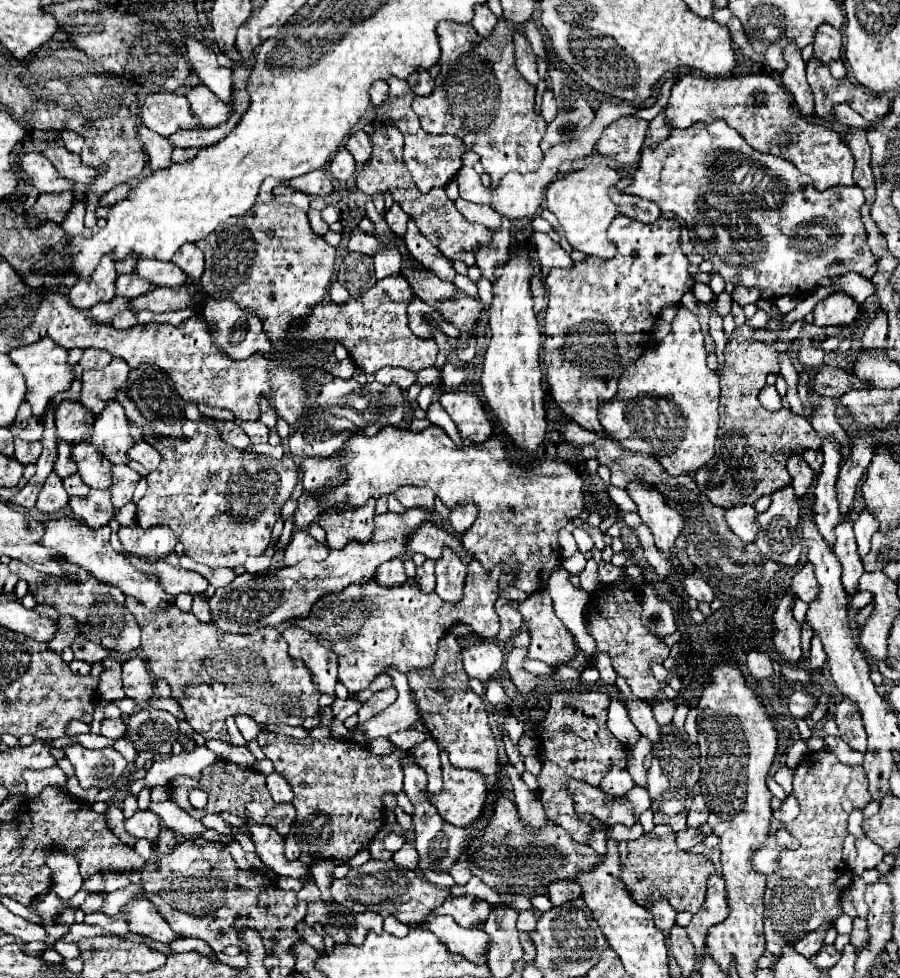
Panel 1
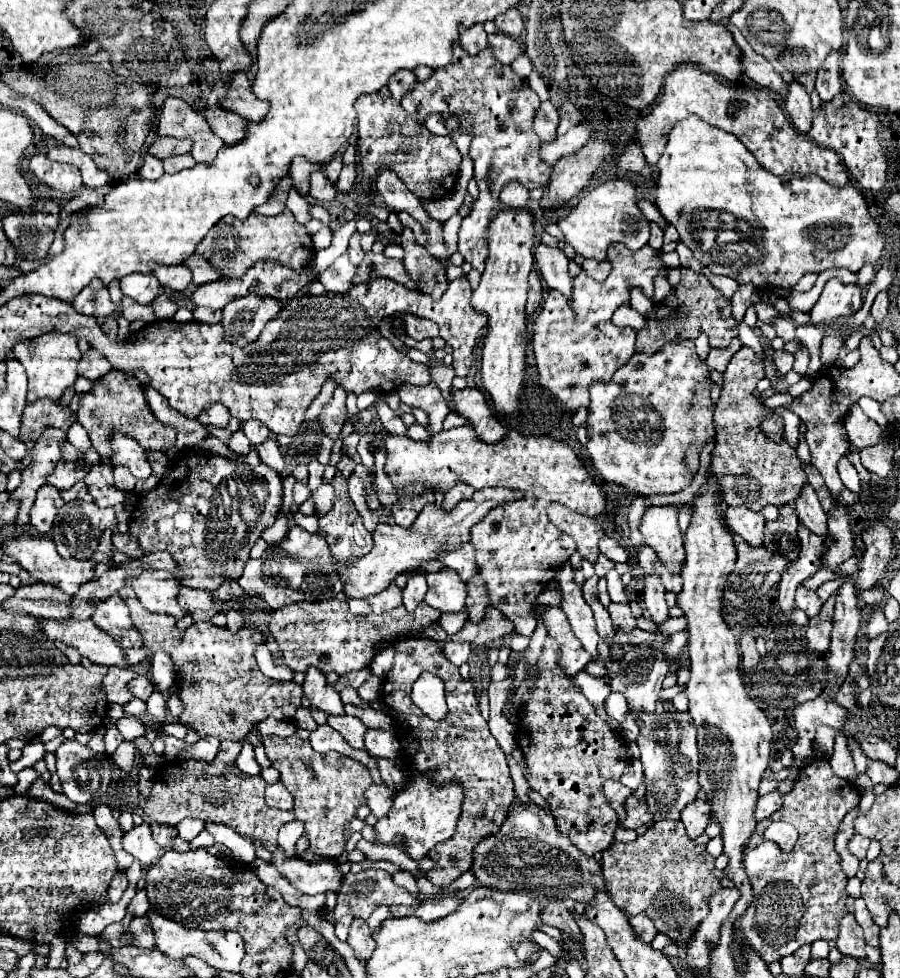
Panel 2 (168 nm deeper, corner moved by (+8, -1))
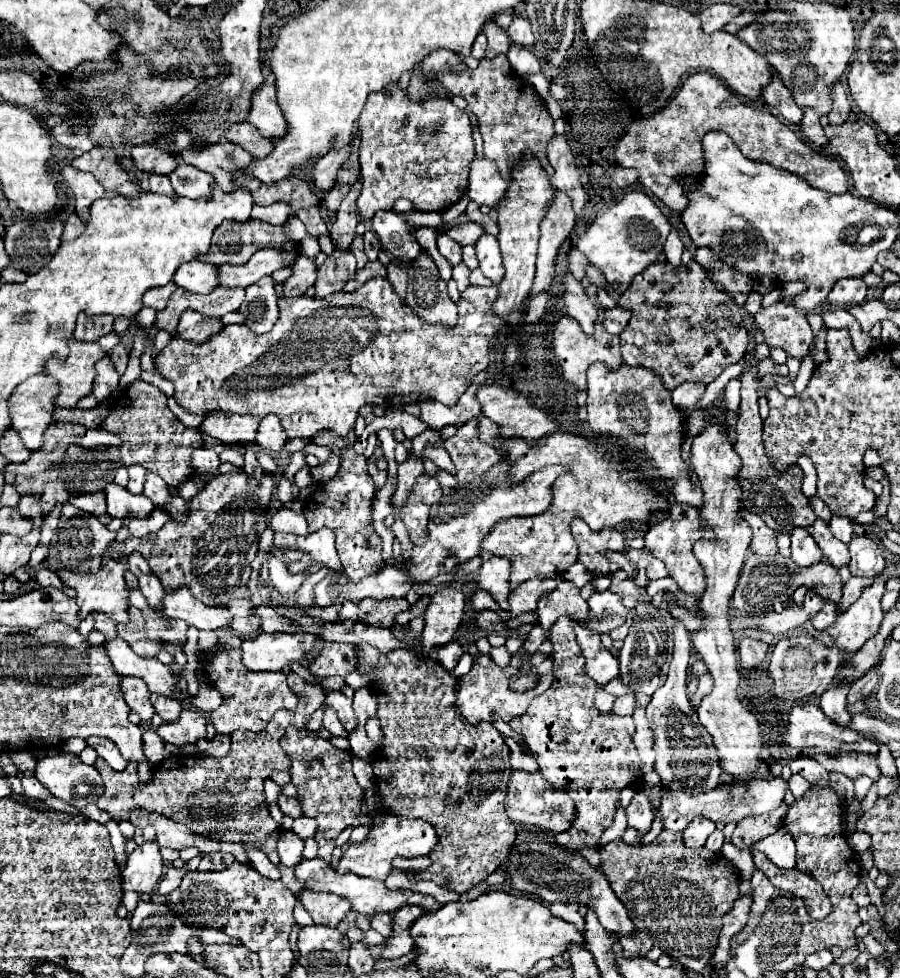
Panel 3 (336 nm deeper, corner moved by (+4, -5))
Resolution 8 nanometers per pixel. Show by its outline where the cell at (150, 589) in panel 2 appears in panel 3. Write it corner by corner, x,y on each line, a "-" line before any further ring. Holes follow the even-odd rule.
187,586
165,590
161,598
161,610
165,616
181,618
187,626
195,626
199,630
219,630
219,628
231,628
233,616
227,612
227,608
219,606
207,606
201,600
197,600

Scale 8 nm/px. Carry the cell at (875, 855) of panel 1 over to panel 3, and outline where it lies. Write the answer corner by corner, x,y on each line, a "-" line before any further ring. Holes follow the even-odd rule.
853,832
853,836
849,838
849,846
855,852
865,852
871,848
871,836
865,832

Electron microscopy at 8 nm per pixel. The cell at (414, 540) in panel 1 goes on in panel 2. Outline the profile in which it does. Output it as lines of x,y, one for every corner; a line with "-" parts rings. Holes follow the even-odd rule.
471,544
459,546
451,554
443,554
441,562
447,564
447,568
455,570
463,582
467,582
471,576
479,572
479,566
475,564
475,548

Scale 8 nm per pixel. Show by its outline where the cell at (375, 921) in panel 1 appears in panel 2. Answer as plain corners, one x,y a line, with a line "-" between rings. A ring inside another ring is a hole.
361,918
353,920
347,936
347,944
355,950
355,958
359,962
367,962
371,958
371,952
375,950
375,940
371,938
369,926

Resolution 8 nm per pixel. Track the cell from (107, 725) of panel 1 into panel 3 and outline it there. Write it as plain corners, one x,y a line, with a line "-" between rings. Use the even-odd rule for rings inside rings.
183,710
181,718
177,718
175,722
163,722
155,732
165,742
175,744
175,746
193,744
199,738
205,738
207,718
205,718
205,714
201,714
197,710

